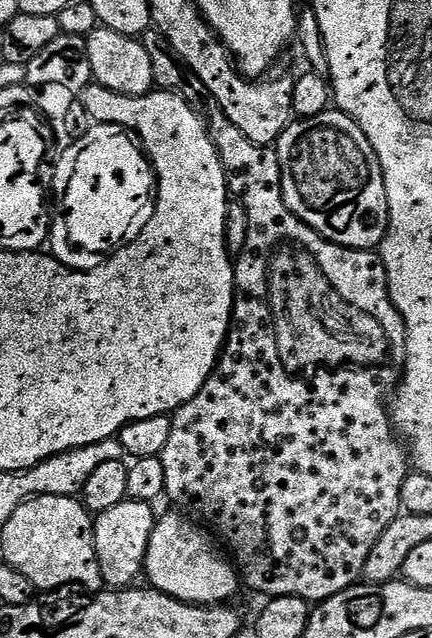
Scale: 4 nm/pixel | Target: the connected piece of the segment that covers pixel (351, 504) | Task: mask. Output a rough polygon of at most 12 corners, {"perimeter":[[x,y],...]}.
{"perimeter":[[158,29],[247,216],[165,497],[318,603],[401,515],[382,256],[283,198]]}

